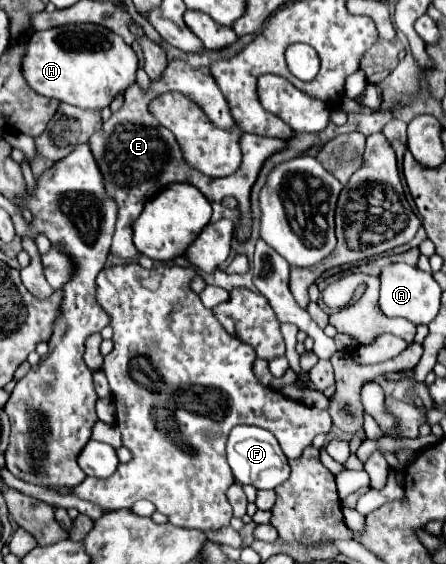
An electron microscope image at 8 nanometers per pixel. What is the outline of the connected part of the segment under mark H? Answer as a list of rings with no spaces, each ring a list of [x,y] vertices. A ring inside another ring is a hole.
[[[80,23],[36,31],[28,41],[22,71],[28,85],[44,97],[80,109],[104,109],[136,83],[138,65],[138,55],[118,33],[102,25]]]

